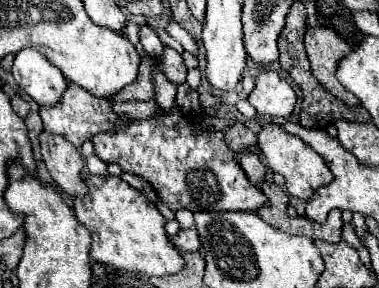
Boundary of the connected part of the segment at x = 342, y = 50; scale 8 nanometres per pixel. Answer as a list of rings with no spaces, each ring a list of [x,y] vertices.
[[[308,28],[304,42],[306,42],[306,52],[308,52],[308,58],[312,64],[312,74],[316,76],[316,80],[326,90],[336,94],[342,102],[356,108],[360,104],[358,98],[352,92],[348,92],[334,76],[338,62],[344,56],[348,56],[354,48],[350,44],[346,44],[330,28]]]

